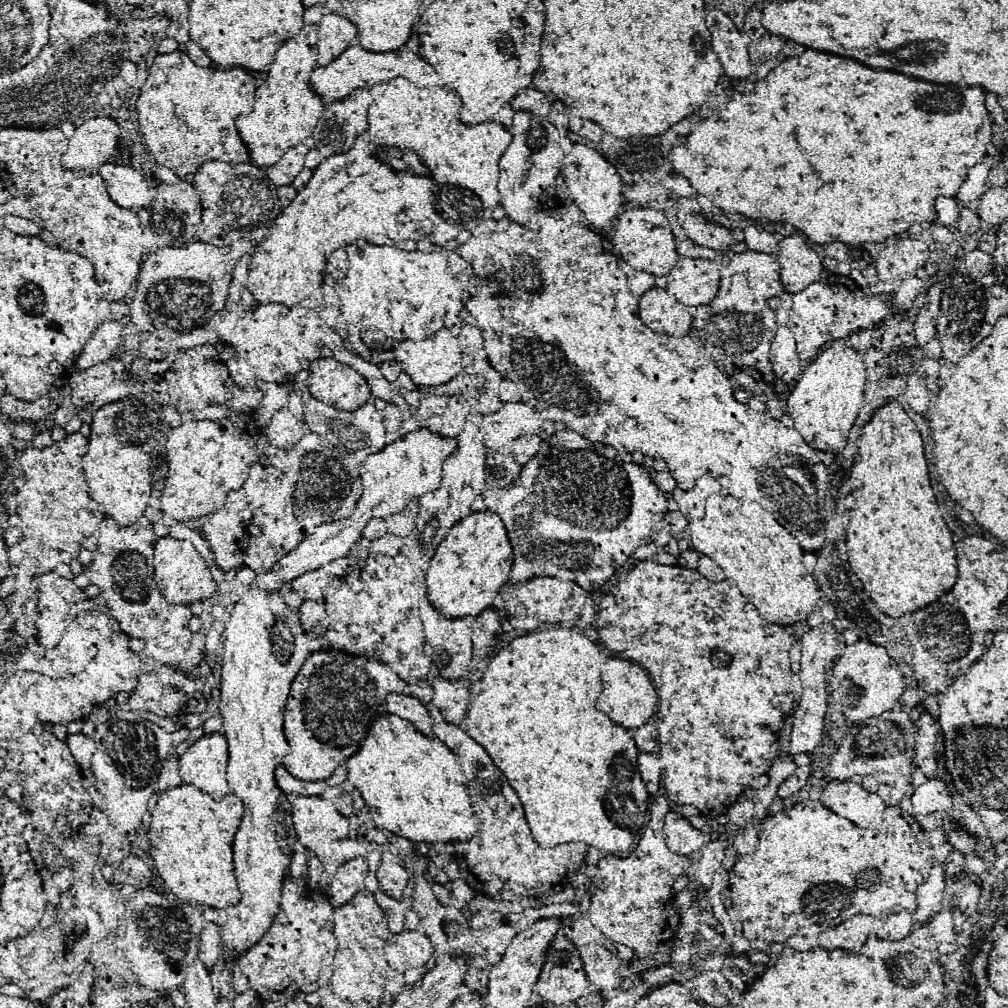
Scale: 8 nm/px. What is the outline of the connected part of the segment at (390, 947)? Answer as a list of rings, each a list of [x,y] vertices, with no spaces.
[[[404,931],[390,937],[384,947],[384,961],[396,971],[404,973],[406,969],[420,969],[432,955],[430,941],[418,931]]]

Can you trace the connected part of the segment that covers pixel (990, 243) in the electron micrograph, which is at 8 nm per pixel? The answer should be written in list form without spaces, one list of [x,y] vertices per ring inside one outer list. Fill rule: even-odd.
[[[994,231],[984,233],[984,235],[980,237],[980,241],[978,241],[978,247],[980,247],[982,251],[986,251],[986,253],[992,253],[992,251],[996,249],[996,233],[994,233]]]

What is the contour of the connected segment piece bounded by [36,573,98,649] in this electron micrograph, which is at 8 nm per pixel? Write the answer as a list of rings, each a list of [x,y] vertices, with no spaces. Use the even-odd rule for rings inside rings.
[[[46,573],[40,577],[40,583],[36,585],[36,595],[38,595],[38,601],[36,601],[36,611],[38,611],[38,617],[36,617],[36,629],[38,629],[38,639],[40,639],[40,645],[44,649],[52,649],[64,629],[72,623],[72,619],[78,617],[80,611],[86,611],[86,609],[98,609],[96,603],[92,603],[84,591],[80,591],[74,583],[66,581],[66,579],[60,579],[56,573]]]

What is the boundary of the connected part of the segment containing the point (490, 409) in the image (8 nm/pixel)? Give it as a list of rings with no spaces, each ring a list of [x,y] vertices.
[[[486,389],[480,393],[480,399],[478,399],[478,411],[480,411],[480,415],[496,413],[500,407],[502,407],[502,401],[496,395],[492,395]]]

